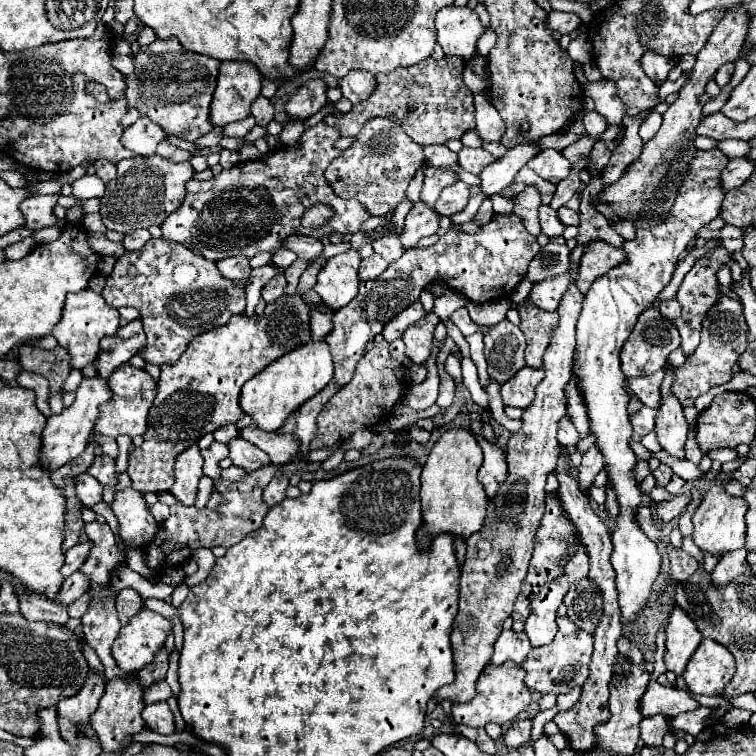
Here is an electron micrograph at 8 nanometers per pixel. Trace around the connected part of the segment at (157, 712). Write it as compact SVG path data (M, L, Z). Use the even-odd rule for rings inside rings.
M154 702L154 704L148 704L144 710L142 710L142 718L146 722L146 726L158 734L172 734L176 730L174 726L174 716L168 708L166 702Z

